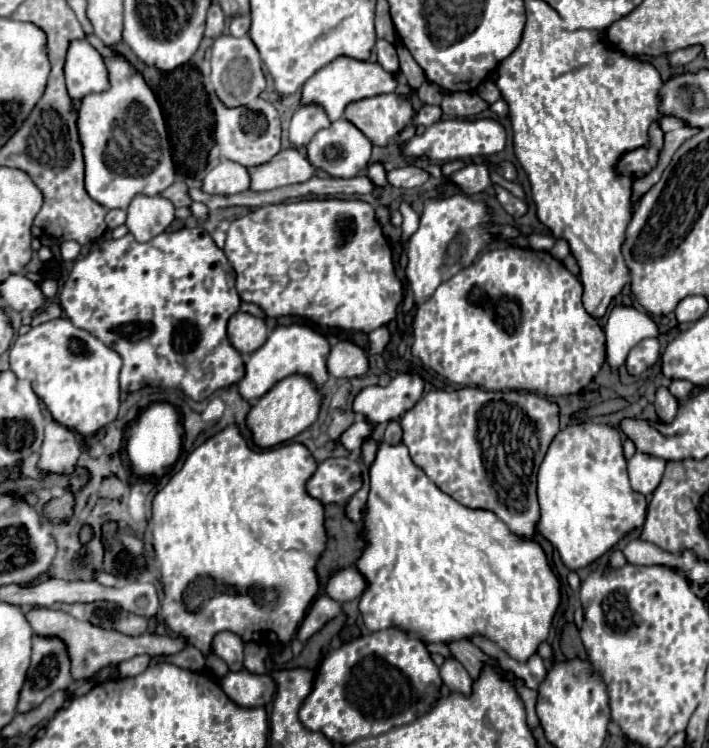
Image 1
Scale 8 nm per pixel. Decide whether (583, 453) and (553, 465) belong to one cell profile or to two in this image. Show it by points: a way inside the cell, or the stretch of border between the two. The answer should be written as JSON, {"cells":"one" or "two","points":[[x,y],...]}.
{"cells":"one","points":[[568,460]]}

